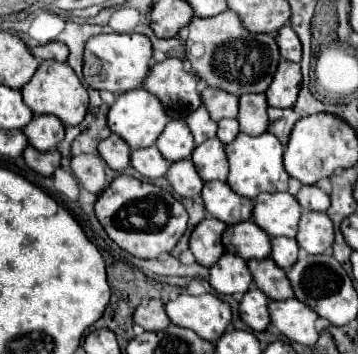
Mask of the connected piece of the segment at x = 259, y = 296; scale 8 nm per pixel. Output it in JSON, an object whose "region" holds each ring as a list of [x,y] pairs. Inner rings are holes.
{"region":[[[256,287],[244,293],[244,299],[240,301],[240,317],[242,321],[252,327],[254,331],[264,331],[270,325],[270,313],[268,313],[270,299]]]}

